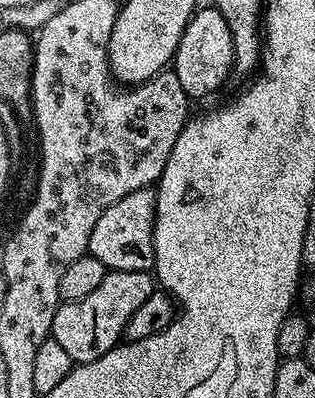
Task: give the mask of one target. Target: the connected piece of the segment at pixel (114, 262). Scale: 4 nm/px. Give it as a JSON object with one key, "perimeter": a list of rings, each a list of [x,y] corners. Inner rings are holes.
{"perimeter":[[[146,188],[129,192],[129,196],[121,196],[117,204],[105,208],[101,212],[101,220],[93,224],[93,232],[89,236],[87,253],[92,254],[101,264],[105,264],[108,271],[124,270],[125,272],[150,271],[155,264],[155,249],[153,248],[153,232],[155,231],[155,190]]]}

